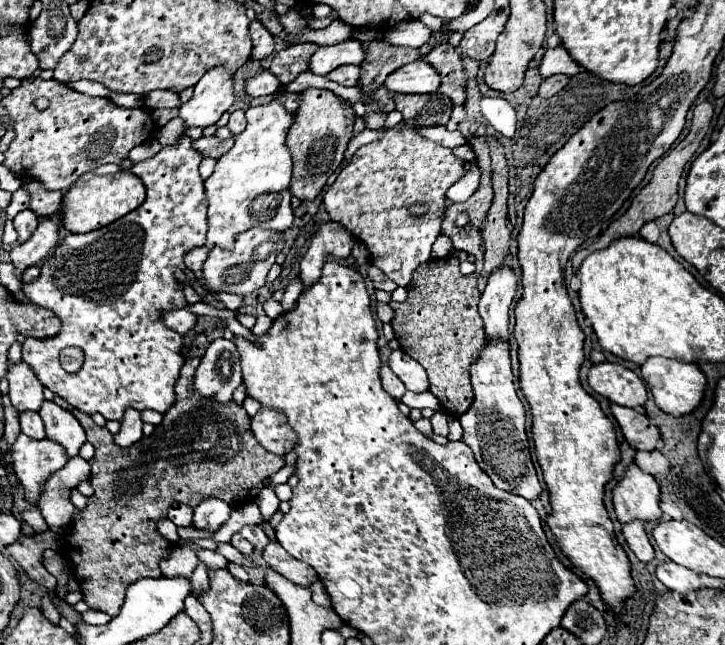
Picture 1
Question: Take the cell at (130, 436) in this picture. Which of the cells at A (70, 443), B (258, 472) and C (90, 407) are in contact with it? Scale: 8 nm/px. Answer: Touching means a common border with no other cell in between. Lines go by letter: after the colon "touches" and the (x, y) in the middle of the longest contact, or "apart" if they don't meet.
A: apart
B: touches (124, 447)
C: touches (128, 409)

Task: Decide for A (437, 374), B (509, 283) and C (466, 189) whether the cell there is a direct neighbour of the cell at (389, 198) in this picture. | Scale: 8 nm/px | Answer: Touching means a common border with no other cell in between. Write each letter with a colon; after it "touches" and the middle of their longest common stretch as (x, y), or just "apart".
A: touches (415, 270)
B: apart
C: touches (451, 185)

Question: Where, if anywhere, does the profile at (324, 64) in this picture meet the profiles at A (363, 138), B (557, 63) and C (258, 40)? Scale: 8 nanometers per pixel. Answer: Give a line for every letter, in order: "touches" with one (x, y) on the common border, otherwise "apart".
A: apart
B: apart
C: apart

